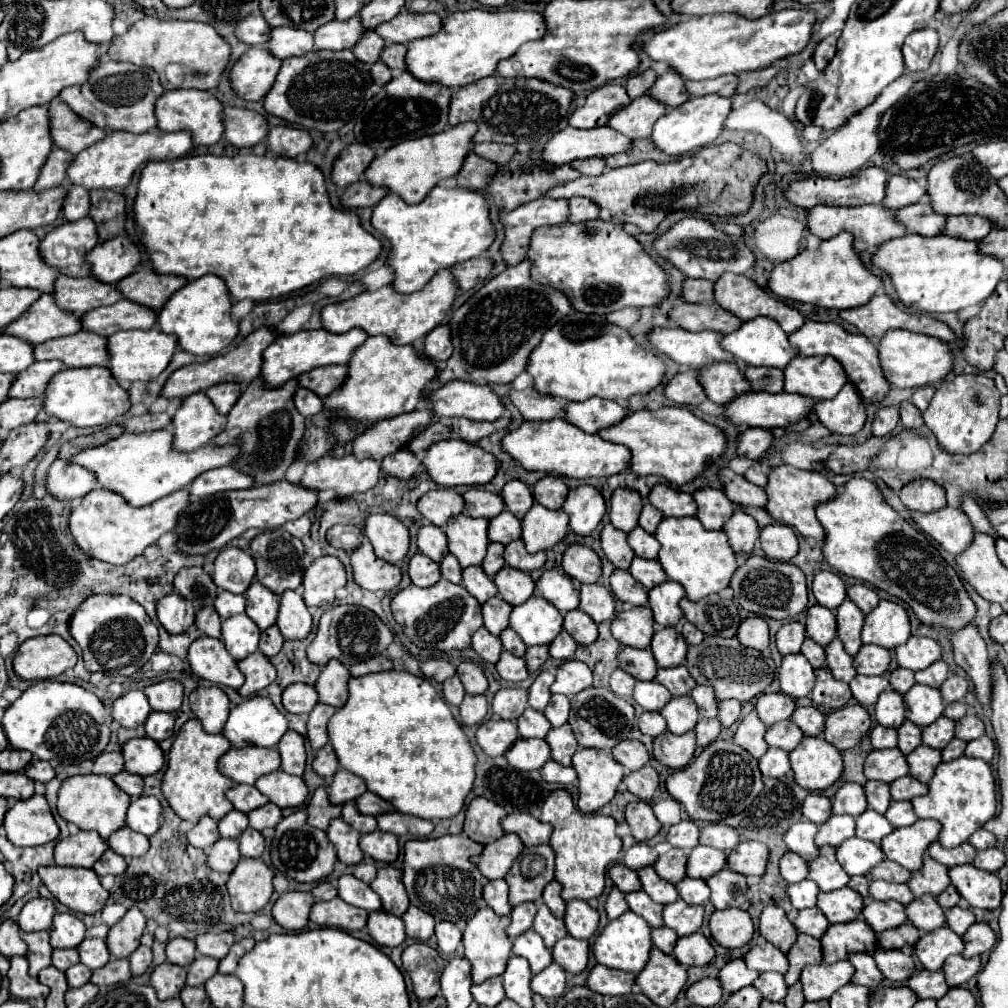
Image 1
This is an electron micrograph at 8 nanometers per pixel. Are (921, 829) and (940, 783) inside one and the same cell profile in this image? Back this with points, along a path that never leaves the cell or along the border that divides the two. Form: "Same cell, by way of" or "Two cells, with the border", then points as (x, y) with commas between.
Two cells, with the border (918, 818), (934, 819), (935, 821), (938, 821), (941, 824), (941, 832), (939, 833), (937, 840)

